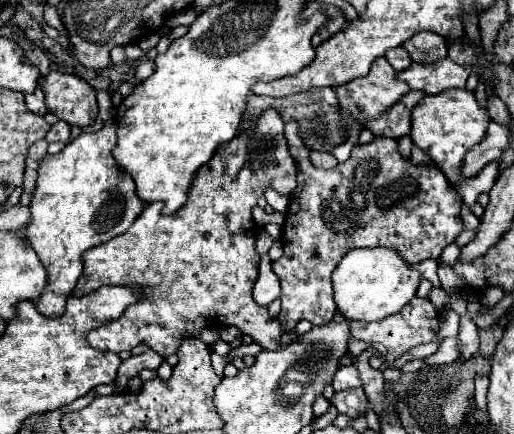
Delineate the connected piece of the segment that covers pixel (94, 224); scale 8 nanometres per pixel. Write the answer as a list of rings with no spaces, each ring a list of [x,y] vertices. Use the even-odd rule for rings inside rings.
[[[112,119],[96,133],[82,133],[60,153],[46,155],[38,169],[38,181],[30,201],[32,219],[26,237],[48,271],[48,287],[44,295],[34,301],[40,305],[40,313],[48,317],[64,313],[66,299],[84,269],[82,253],[128,231],[144,209],[144,201],[138,197],[132,177],[118,167],[112,155],[116,129],[118,123]]]

